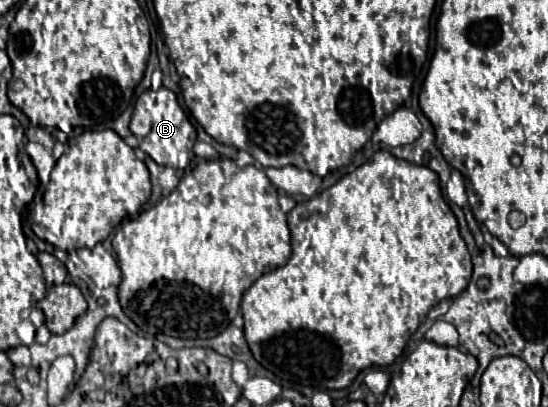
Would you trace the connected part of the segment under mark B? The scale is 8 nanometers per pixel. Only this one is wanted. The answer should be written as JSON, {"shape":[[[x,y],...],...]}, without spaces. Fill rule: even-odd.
{"shape":[[[162,87],[158,91],[148,90],[142,93],[136,101],[130,131],[138,139],[138,147],[148,153],[158,165],[168,165],[174,169],[182,169],[190,163],[192,147],[196,143],[196,131],[184,111],[180,109],[176,95],[171,90]]]}

